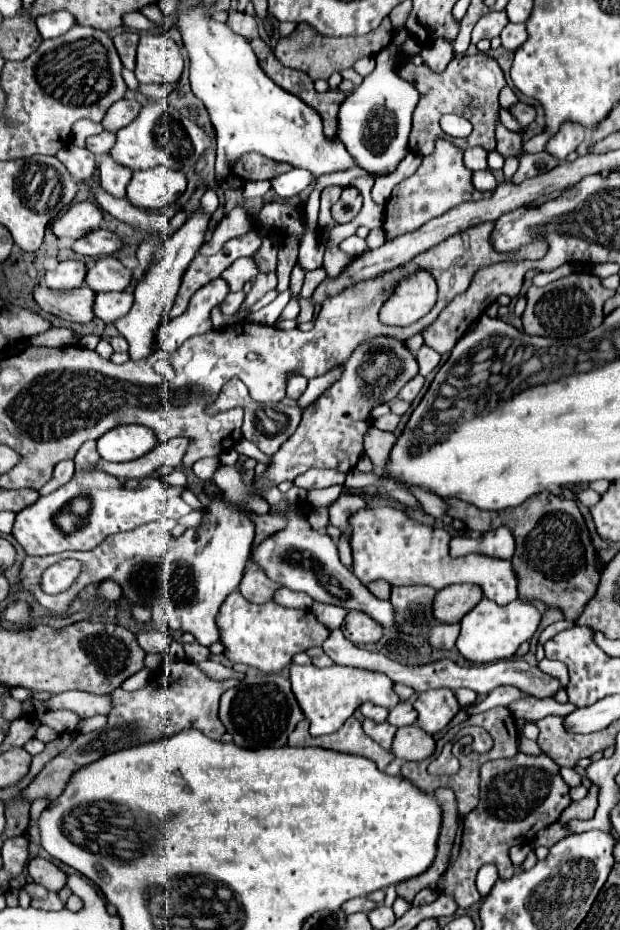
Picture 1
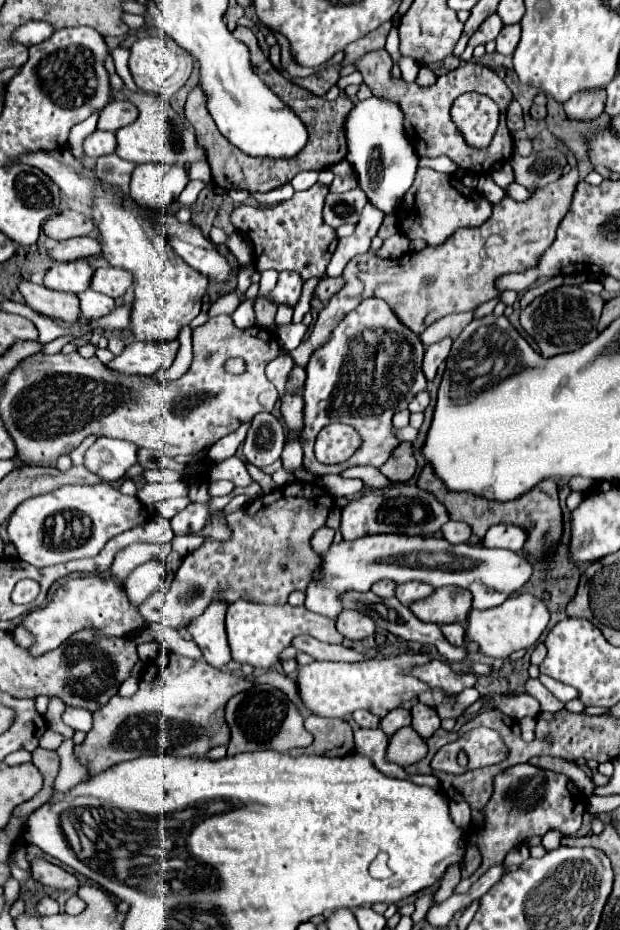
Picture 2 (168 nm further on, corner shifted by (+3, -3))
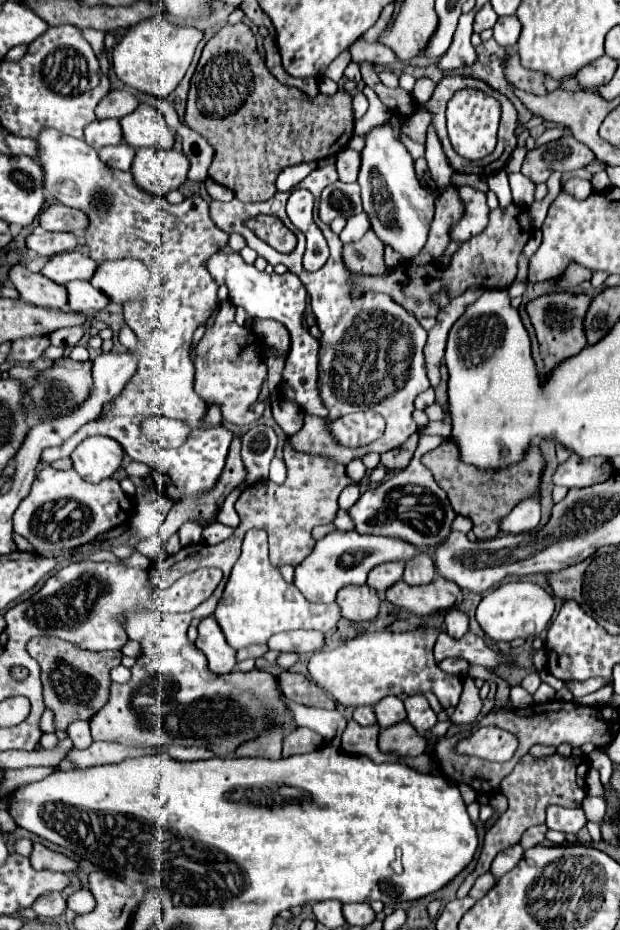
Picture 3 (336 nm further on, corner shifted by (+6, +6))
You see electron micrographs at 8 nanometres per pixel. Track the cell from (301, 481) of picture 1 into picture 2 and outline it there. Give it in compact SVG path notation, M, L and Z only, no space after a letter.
M373 466L349 468L349 470L343 472L341 476L345 476L345 478L359 478L359 480L363 480L363 484L369 486L369 488L385 488L385 486L389 486L389 480L379 472L379 468L373 468Z

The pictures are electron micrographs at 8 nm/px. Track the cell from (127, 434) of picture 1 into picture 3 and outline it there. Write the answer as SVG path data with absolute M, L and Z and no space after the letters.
M94 435L84 439L70 457L74 461L74 469L86 481L98 483L106 477L112 477L120 469L124 449L116 439Z

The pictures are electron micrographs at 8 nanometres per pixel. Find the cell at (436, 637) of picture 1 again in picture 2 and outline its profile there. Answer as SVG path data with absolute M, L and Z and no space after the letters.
M445 624L445 626L441 626L441 632L445 634L445 638L453 646L463 646L465 644L465 640L463 640L463 636L465 636L463 624Z

